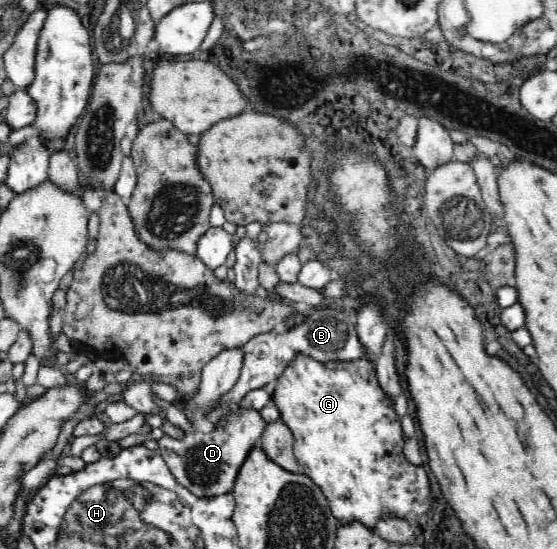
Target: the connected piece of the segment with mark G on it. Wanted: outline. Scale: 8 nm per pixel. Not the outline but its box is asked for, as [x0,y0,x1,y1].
[269,353,430,529]

